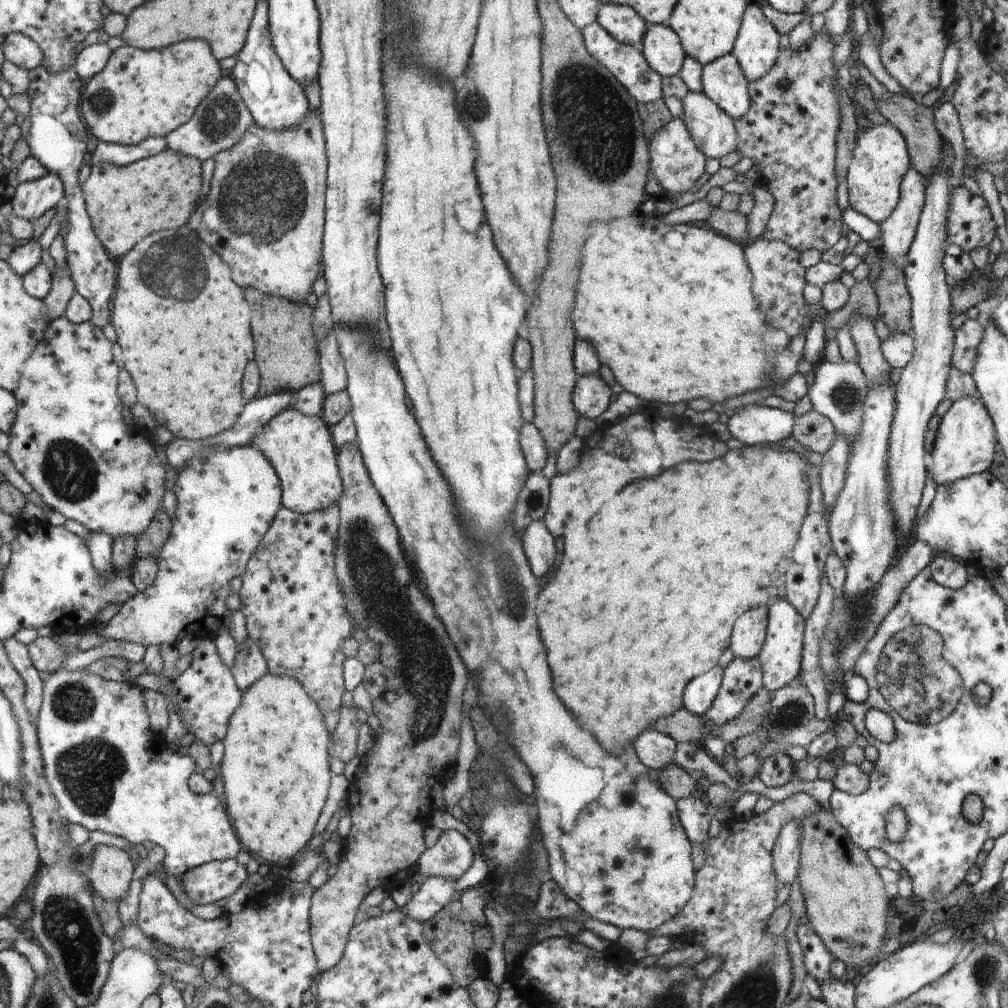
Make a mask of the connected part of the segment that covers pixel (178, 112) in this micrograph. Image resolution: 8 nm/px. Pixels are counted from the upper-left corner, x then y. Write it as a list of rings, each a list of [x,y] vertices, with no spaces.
[[[190,39],[162,50],[144,50],[132,45],[121,46],[114,51],[104,72],[87,85],[80,100],[80,112],[89,124],[91,132],[110,144],[139,145],[146,139],[166,138],[172,132],[190,122],[198,107],[211,95],[227,75],[216,56],[212,44],[204,39]]]

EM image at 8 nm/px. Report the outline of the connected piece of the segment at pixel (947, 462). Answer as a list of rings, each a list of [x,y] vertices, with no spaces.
[[[974,396],[960,398],[952,403],[940,420],[934,450],[928,452],[930,460],[928,475],[936,486],[948,486],[956,480],[988,471],[999,449],[995,421],[992,420],[987,405]]]

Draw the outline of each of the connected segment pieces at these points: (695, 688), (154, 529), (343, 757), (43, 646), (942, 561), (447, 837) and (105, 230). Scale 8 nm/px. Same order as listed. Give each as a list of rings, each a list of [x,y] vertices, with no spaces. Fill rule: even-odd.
[[[718,667],[692,679],[683,692],[683,707],[696,716],[706,715],[712,703],[718,698],[722,682],[722,670]]]
[[[166,510],[159,512],[155,522],[144,536],[138,536],[138,558],[156,558],[160,561],[162,551],[172,536],[174,520]]]
[[[347,702],[340,708],[338,722],[332,733],[332,756],[346,764],[356,756],[358,740],[358,720],[352,710],[353,705]]]
[[[39,637],[29,644],[32,660],[40,672],[58,672],[65,667],[68,654],[66,650],[51,637]]]
[[[938,554],[928,568],[937,582],[952,590],[960,590],[968,582],[967,576],[971,571],[963,562],[943,554]]]
[[[446,829],[436,844],[424,850],[418,858],[420,874],[426,878],[440,876],[458,880],[472,866],[474,856],[476,854],[464,835],[456,829]]]
[[[169,148],[130,166],[110,162],[94,165],[83,189],[96,234],[114,258],[124,259],[135,250],[136,244],[158,231],[188,226],[202,201],[202,161]]]

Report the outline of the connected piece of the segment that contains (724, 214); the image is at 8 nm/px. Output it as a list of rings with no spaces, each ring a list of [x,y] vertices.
[[[714,207],[710,218],[704,224],[716,232],[723,233],[732,240],[741,240],[742,243],[748,239],[748,218],[741,215],[737,210],[722,210],[720,207]]]

